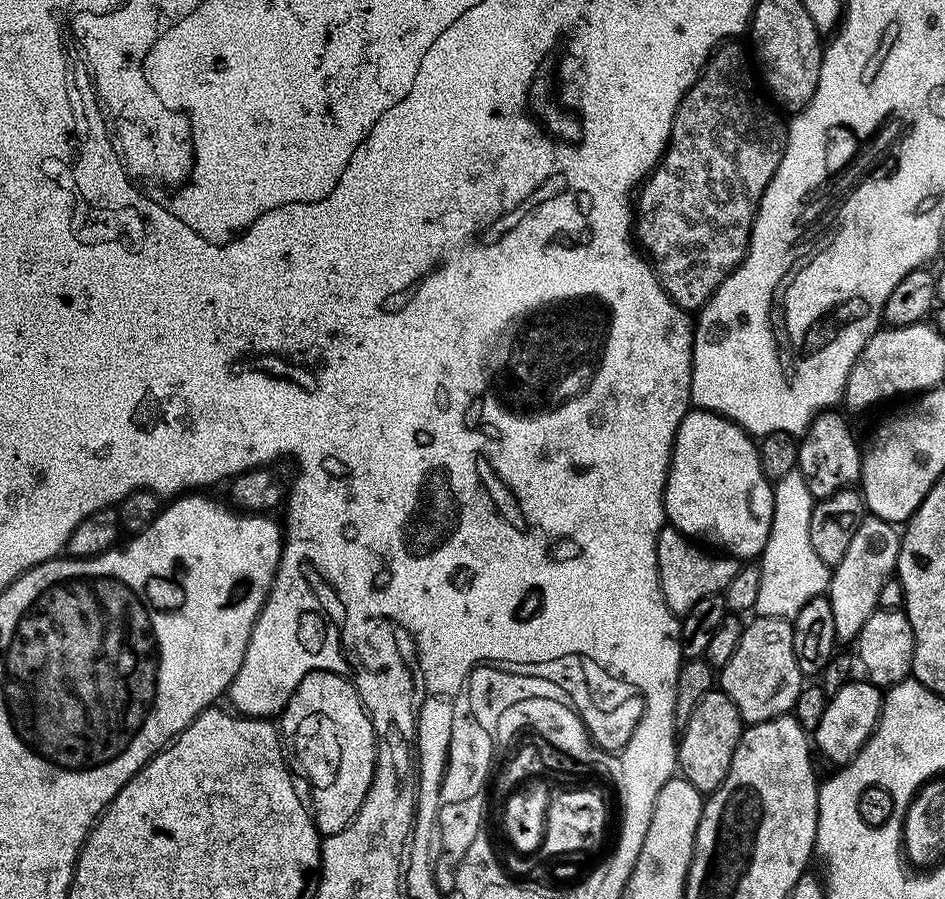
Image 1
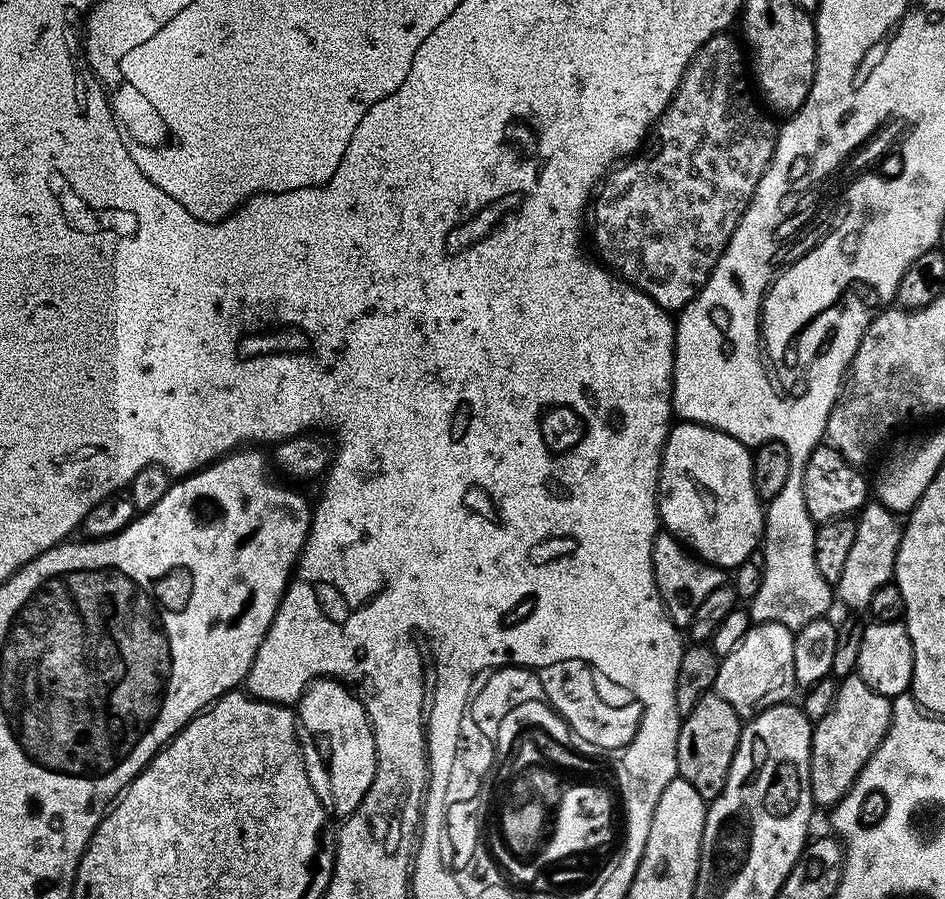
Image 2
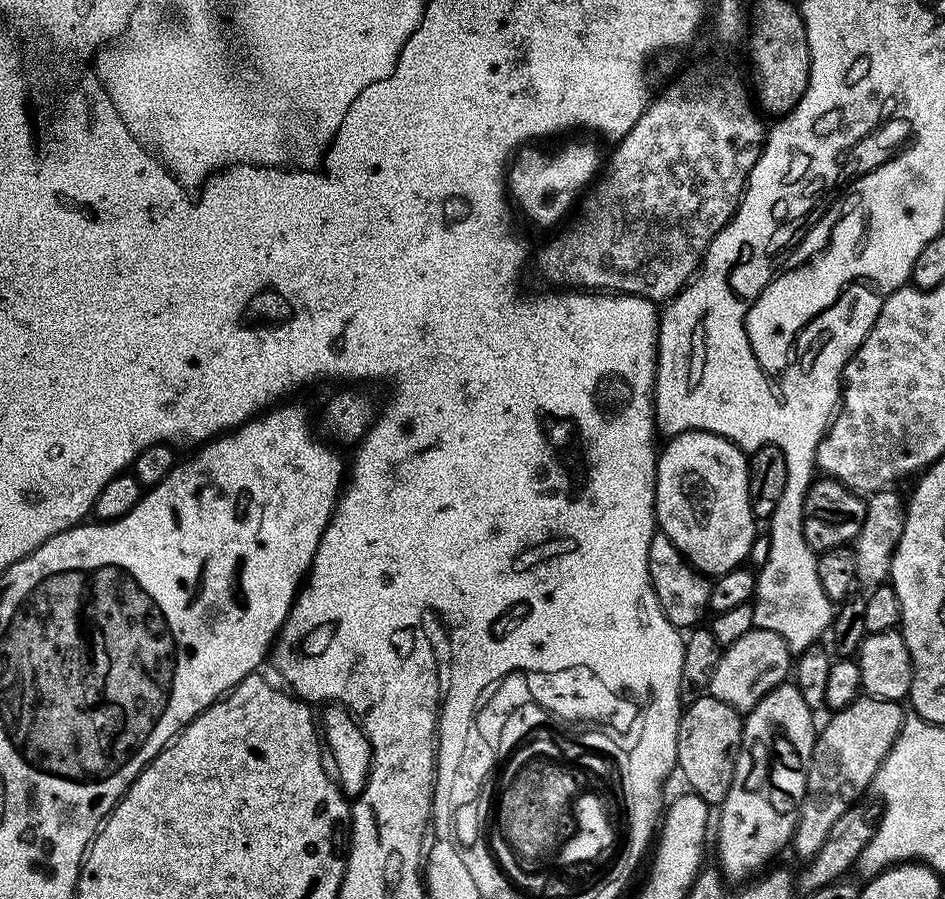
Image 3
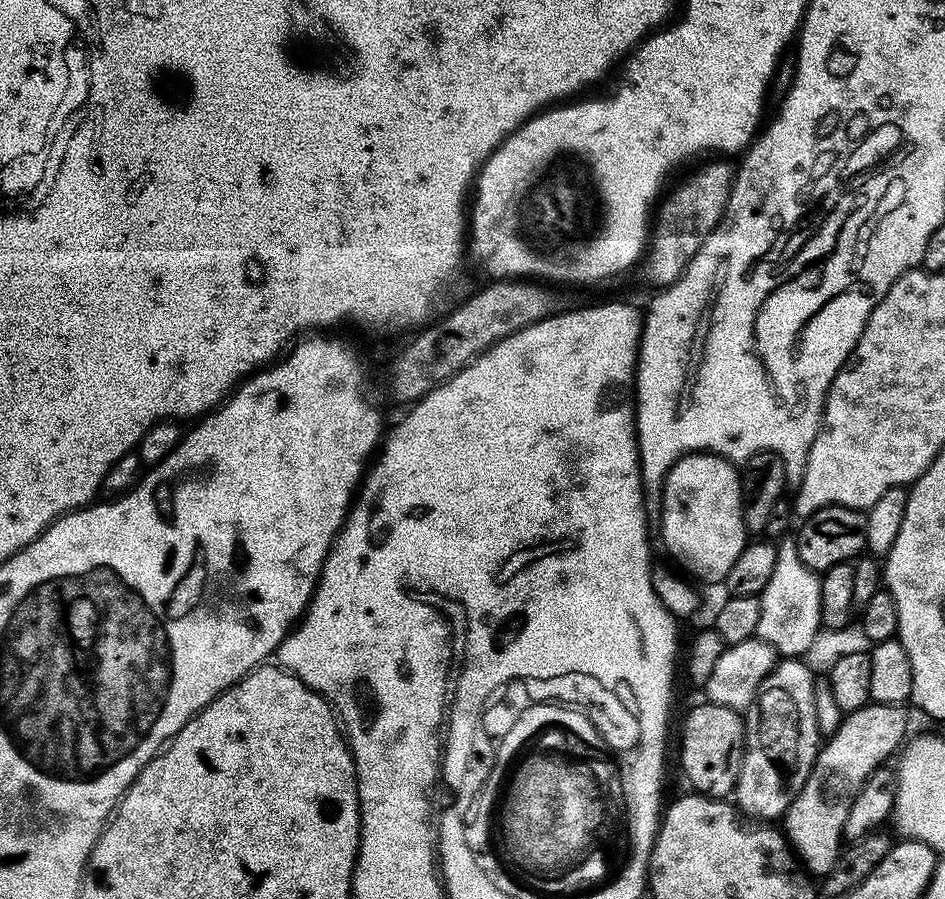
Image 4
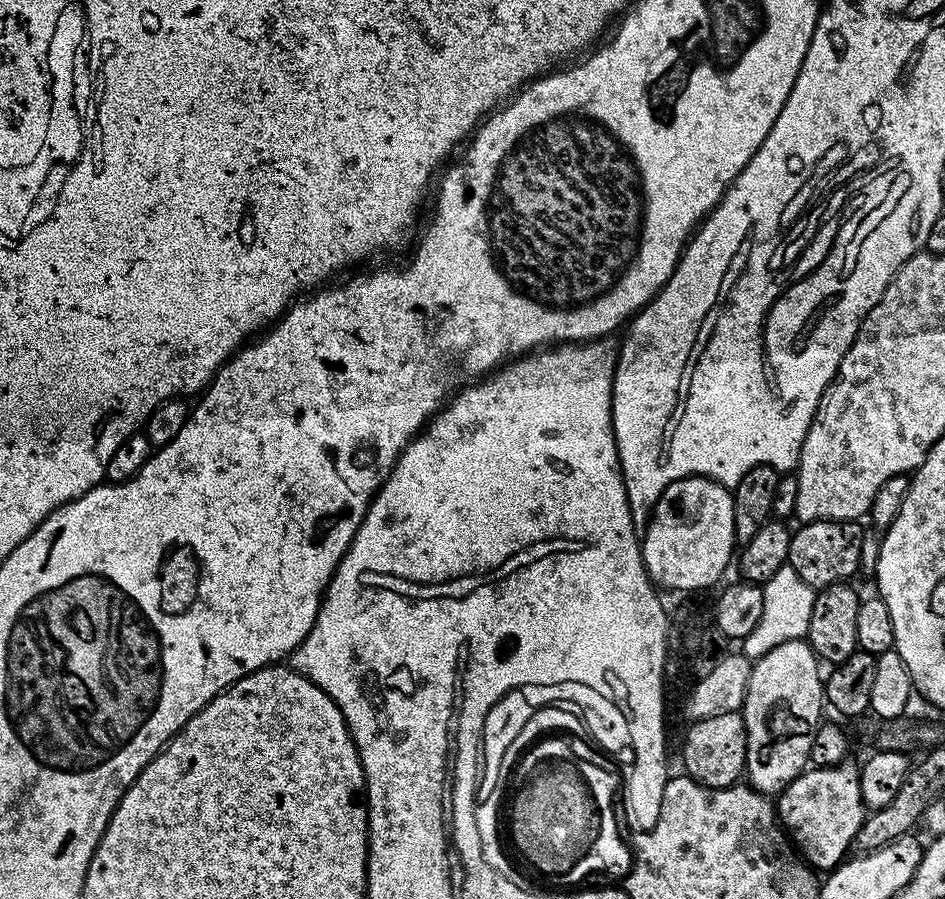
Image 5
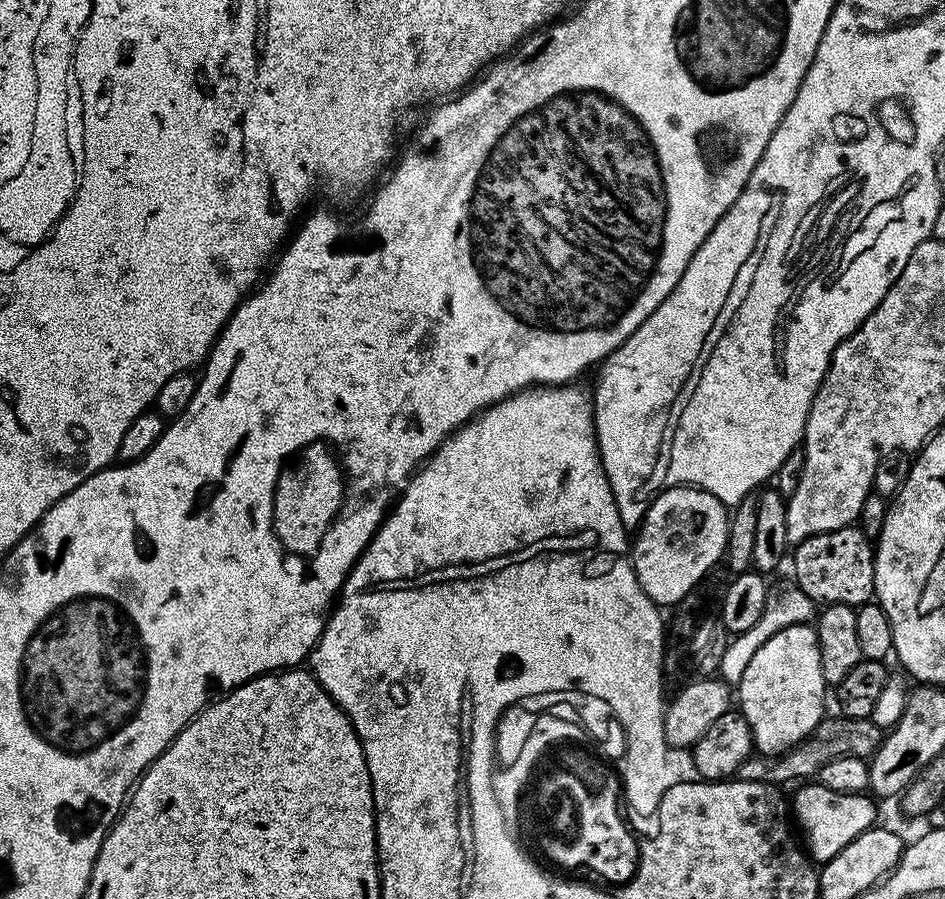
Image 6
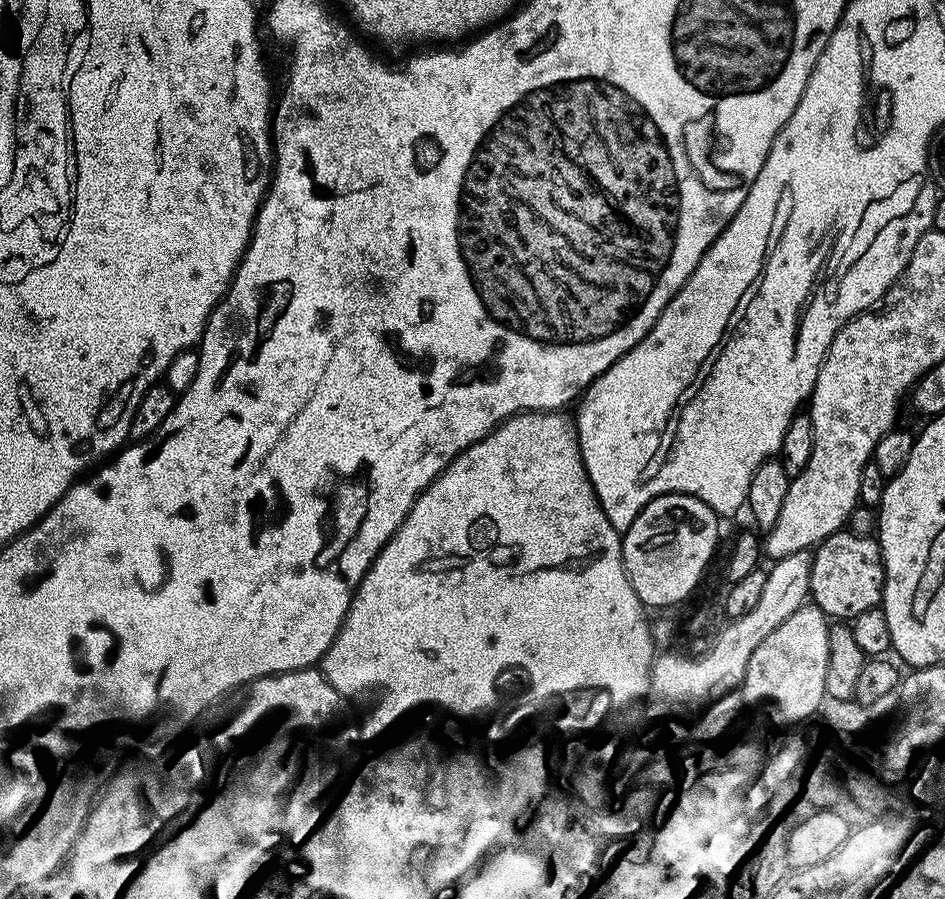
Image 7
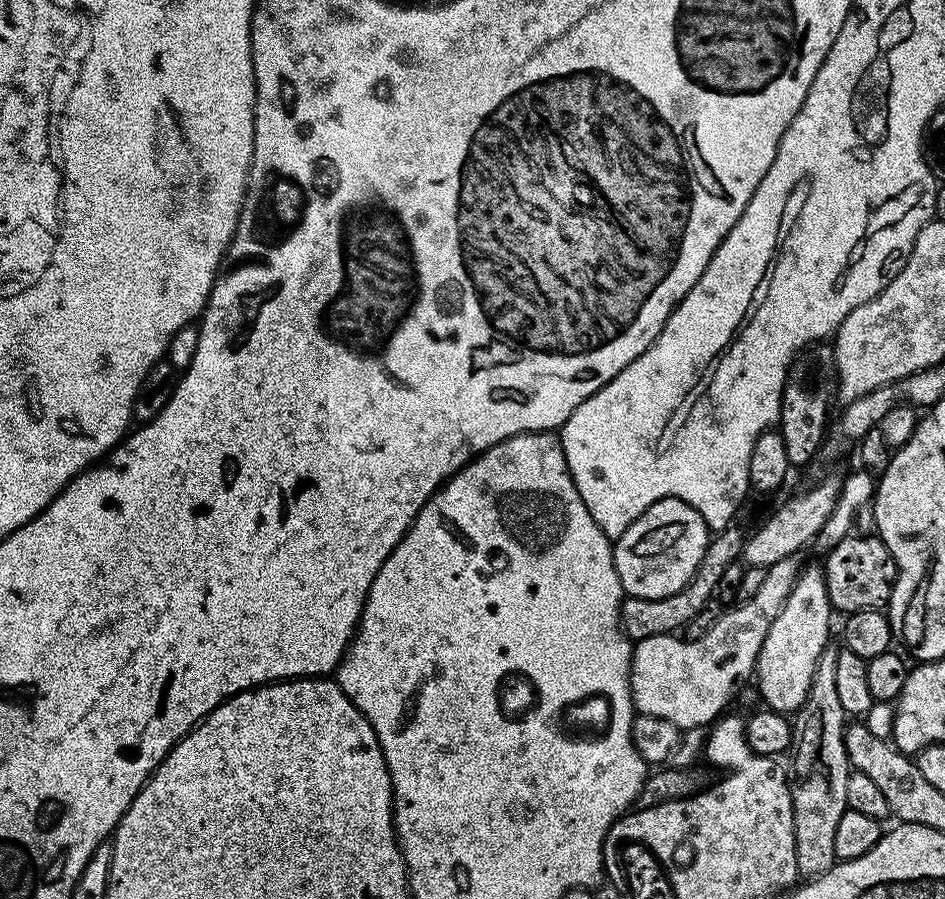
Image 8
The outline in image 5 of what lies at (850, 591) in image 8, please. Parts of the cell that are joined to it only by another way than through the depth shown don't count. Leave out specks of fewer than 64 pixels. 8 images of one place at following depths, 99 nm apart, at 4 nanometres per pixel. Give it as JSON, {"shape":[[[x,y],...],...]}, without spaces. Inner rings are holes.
{"shape":[[[810,520],[799,525],[792,534],[787,567],[806,586],[819,590],[831,584],[851,581],[860,571],[861,525],[850,520]]]}

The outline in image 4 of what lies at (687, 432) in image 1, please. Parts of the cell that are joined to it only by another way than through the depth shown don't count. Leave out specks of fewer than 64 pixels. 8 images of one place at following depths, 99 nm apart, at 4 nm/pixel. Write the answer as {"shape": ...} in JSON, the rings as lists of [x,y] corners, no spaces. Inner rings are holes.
{"shape":[[[689,452],[665,476],[658,507],[660,507],[660,540],[664,543],[665,550],[681,564],[679,567],[689,577],[727,581],[730,566],[734,566],[734,561],[738,559],[738,554],[742,554],[746,543],[740,497],[740,472],[737,465],[712,452]]]}

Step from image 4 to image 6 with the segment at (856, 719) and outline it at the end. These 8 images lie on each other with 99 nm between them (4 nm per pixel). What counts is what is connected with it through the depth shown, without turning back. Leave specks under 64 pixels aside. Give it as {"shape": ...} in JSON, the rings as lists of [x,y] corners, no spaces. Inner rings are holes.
{"shape":[[[819,782],[801,784],[804,785],[790,796],[790,812],[802,837],[803,847],[813,861],[823,862],[834,858],[839,852],[846,850],[846,846],[850,846],[850,842],[858,838],[858,834],[877,823],[877,801],[871,795],[859,792],[842,794],[838,790],[830,790],[830,786],[822,786]]]}

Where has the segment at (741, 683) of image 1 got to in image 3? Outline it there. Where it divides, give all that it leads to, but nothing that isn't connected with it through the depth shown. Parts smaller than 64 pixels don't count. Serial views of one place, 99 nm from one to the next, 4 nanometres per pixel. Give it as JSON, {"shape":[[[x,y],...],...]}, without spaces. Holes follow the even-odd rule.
{"shape":[[[754,626],[742,634],[738,642],[727,645],[721,651],[708,692],[714,698],[726,702],[735,712],[747,714],[754,706],[758,706],[758,702],[762,702],[762,698],[766,698],[766,694],[770,694],[770,690],[789,679],[793,664],[794,656],[785,640],[770,630]]]}

